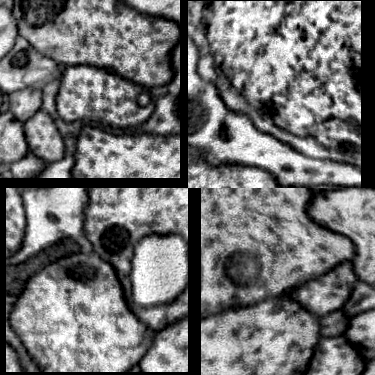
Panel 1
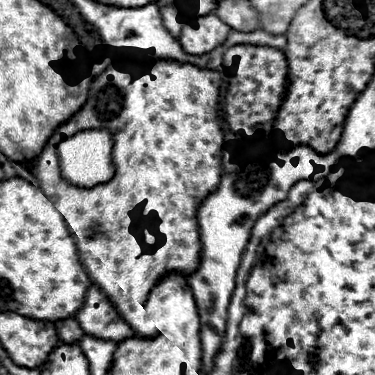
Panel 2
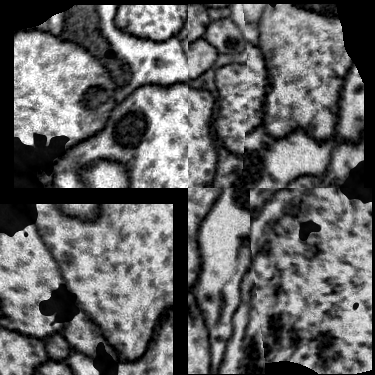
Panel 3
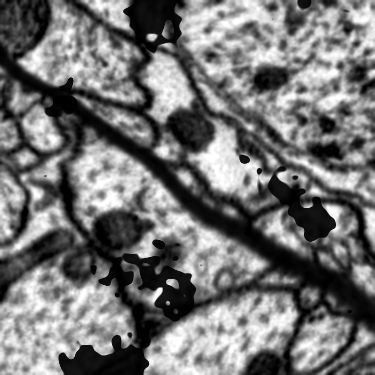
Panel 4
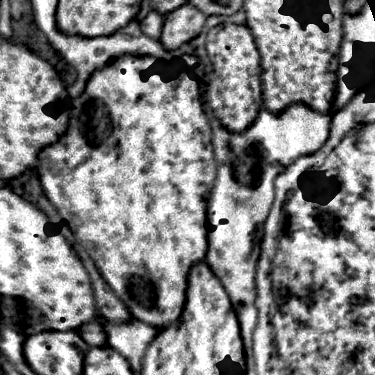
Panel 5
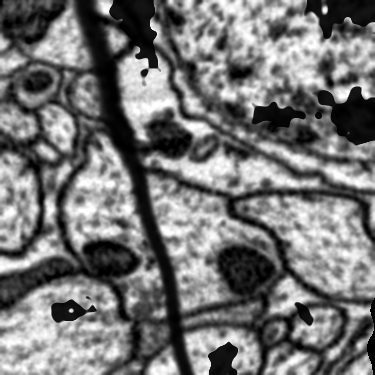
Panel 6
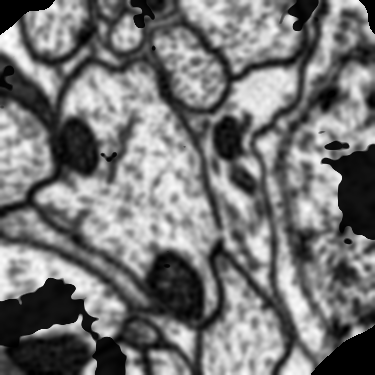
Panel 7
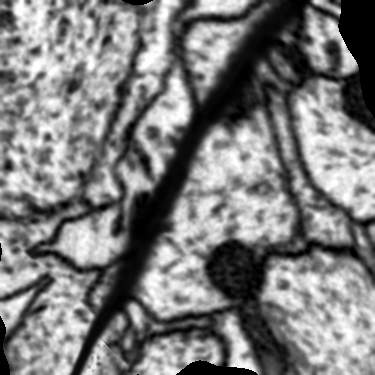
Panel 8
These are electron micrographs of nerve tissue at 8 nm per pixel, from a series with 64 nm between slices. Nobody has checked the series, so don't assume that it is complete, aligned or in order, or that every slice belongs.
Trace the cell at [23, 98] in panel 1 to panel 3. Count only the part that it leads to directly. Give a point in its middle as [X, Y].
[222, 36]

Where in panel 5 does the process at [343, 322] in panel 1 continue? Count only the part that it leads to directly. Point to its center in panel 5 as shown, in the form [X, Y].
[93, 334]

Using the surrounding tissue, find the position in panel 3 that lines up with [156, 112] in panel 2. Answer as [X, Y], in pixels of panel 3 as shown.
[182, 141]

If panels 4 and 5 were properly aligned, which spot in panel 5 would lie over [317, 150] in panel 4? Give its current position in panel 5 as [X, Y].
[282, 313]

